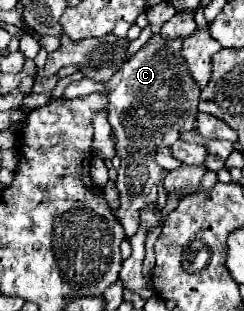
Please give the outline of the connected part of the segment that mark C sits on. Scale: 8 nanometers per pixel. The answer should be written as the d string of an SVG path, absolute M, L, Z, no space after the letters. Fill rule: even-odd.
M154 34L106 84L94 82L90 78L82 78L80 82L72 82L62 98L80 98L84 94L106 94L108 102L110 102L110 116L108 122L112 126L114 138L116 138L116 152L122 160L120 168L118 168L118 178L116 178L116 188L120 192L120 210L114 214L126 236L130 238L140 224L138 218L138 210L146 204L154 204L158 198L158 184L160 180L164 180L166 170L160 168L154 160L156 156L156 148L158 146L172 146L184 132L190 132L194 128L196 122L196 114L198 114L198 100L200 100L200 86L196 84L196 80L192 80L192 74L188 72L188 66L184 64L184 58L180 56L182 52L182 40L164 40L164 36Z

